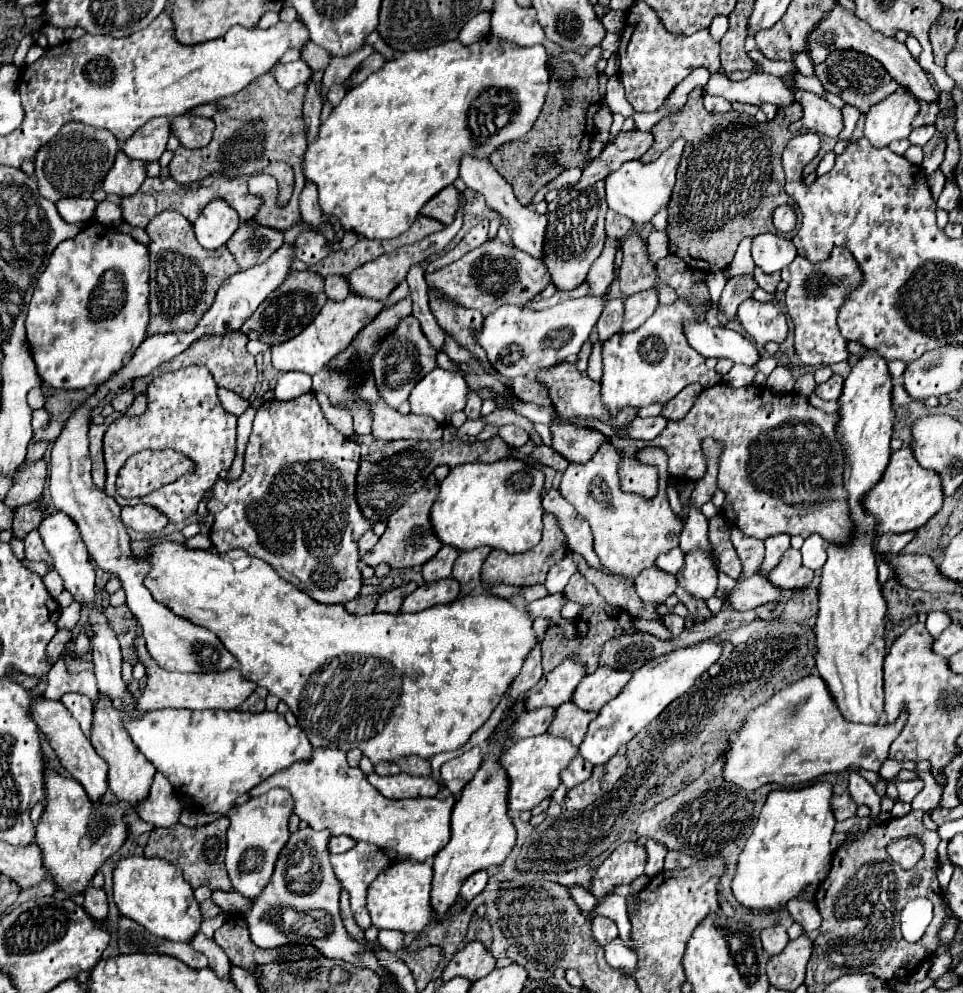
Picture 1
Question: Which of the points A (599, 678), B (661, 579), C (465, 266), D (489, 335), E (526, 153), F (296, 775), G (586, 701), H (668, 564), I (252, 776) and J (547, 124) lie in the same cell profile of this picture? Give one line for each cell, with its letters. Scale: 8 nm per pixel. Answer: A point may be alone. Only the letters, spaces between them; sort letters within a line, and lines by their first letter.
A G
B
C
D
E J
F
H
I

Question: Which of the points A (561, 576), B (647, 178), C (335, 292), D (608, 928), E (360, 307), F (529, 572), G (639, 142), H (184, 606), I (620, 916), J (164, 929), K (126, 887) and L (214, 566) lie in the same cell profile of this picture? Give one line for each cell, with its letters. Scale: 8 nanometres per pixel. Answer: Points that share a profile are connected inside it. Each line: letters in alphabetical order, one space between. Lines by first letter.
A
B
C
D
E
F
G
H L
I
J K

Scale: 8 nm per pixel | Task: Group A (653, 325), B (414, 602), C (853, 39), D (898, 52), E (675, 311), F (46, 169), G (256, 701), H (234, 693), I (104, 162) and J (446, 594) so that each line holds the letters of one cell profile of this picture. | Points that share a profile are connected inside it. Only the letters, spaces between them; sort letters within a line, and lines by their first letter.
A E
B J
C D
F I
G
H

